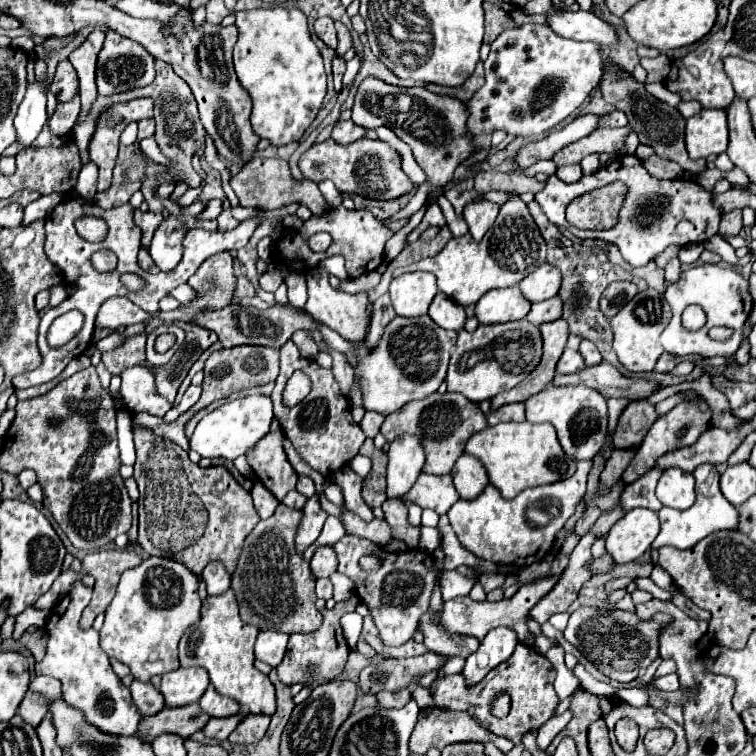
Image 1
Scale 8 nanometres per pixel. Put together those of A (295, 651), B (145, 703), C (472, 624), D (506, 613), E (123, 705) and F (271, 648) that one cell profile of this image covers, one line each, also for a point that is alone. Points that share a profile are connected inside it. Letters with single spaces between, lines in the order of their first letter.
A
B
C D
E
F

